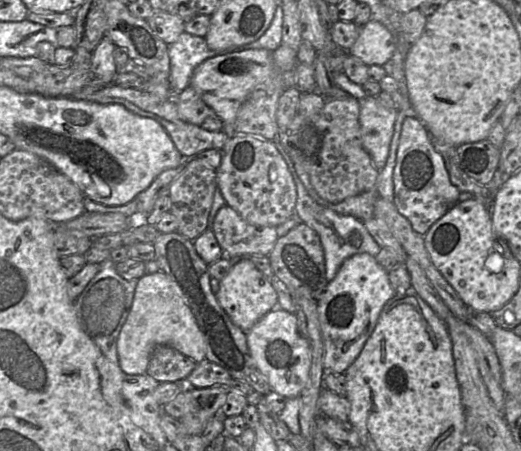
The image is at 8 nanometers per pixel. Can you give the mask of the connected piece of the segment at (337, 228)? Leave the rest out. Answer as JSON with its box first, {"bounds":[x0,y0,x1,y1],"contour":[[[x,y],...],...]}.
{"bounds":[276,145,381,283],"contour":[[[276,145],[276,147],[284,158],[296,184],[297,197],[295,214],[302,223],[305,223],[312,228],[320,238],[325,256],[326,278],[328,283],[333,280],[340,266],[347,258],[361,253],[368,253],[375,257],[380,252],[381,247],[369,234],[363,222],[351,215],[342,215],[327,207],[317,204],[305,190],[296,172],[294,163],[283,146]]]}

